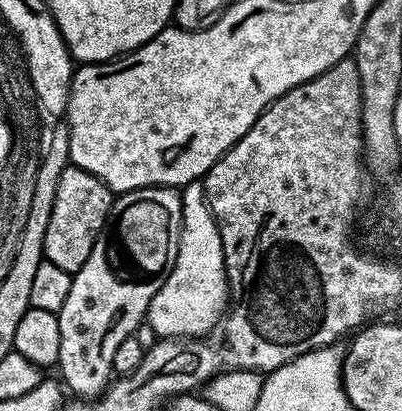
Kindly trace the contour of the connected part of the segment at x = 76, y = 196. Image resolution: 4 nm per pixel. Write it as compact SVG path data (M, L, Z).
M67 165L61 174L55 201L52 203L51 219L44 237L44 260L69 274L81 269L90 256L98 233L106 223L114 198L114 192L101 179L85 170Z

